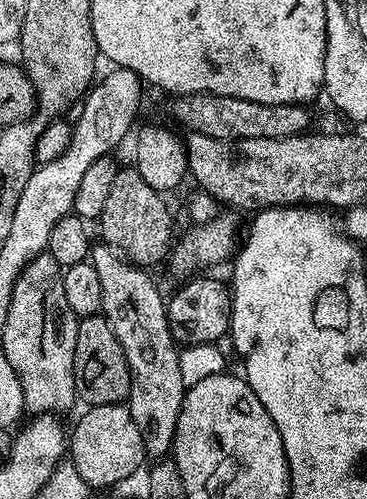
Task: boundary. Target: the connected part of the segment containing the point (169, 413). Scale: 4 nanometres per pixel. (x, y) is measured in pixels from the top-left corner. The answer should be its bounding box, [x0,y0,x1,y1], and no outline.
[89,242,185,461]

